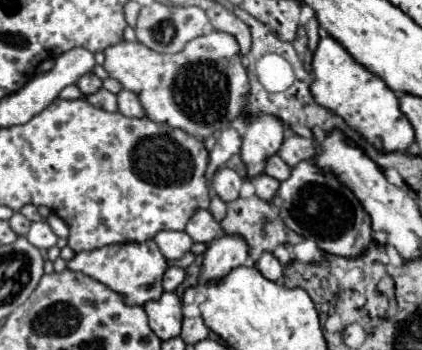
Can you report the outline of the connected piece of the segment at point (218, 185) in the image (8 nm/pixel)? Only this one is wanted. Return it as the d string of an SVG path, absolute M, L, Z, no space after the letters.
M221 167L219 171L215 171L211 187L215 191L217 197L221 197L225 203L235 201L239 197L239 189L241 189L243 179L229 167Z

